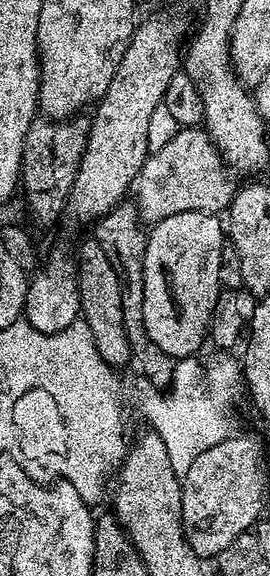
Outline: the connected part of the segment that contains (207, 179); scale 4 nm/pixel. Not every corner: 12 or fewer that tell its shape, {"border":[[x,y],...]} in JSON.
{"border":[[200,127],[145,159],[142,219],[228,211],[234,175]]}

